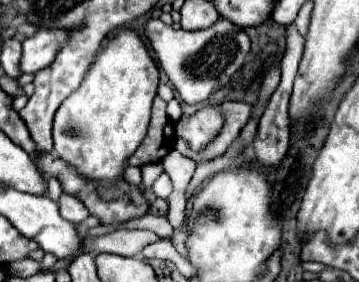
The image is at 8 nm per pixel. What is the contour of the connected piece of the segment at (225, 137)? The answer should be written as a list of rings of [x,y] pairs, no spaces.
[[[227,101],[227,103],[221,105],[221,109],[223,109],[223,115],[225,115],[225,125],[223,125],[221,133],[209,143],[209,147],[203,153],[191,153],[187,149],[187,143],[185,141],[177,141],[175,149],[181,151],[183,155],[195,159],[195,161],[199,161],[199,159],[211,161],[211,159],[223,155],[225,149],[235,141],[235,137],[243,129],[243,125],[249,121],[249,117],[253,113],[253,105],[241,103],[241,101]]]

